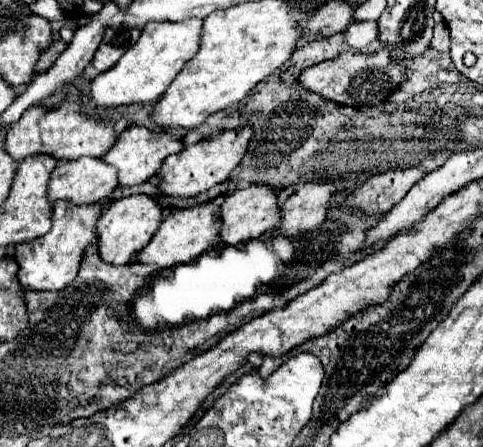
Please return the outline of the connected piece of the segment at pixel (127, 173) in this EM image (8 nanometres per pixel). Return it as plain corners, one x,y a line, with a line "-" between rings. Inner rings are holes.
127,127
115,141
115,145
101,157
105,163
117,167
117,177
119,177
119,185
121,187
133,187
133,185
139,185
139,183
145,183
149,177
153,177
163,159
173,155
173,153
179,153
183,149
183,143
167,133
155,133
155,131
149,131
147,127

